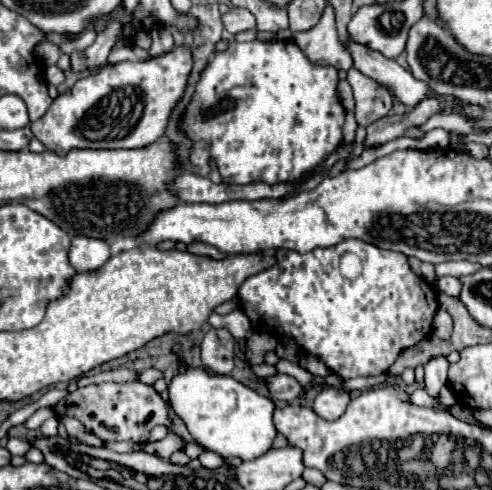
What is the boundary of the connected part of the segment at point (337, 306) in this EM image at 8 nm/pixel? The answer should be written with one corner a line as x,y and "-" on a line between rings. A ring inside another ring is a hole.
344,240
338,246
316,248
306,254
276,250
276,256
278,262
272,268
246,278
240,286
238,304
242,312
250,318
254,330
294,340
304,354
316,356
344,380
384,374
402,350
416,346
432,332
432,320
438,310
436,292
426,280
412,272
408,256
402,256
402,252
382,250
364,240
-
346,252
354,252
362,262
362,272
356,278
344,278
340,272
340,258

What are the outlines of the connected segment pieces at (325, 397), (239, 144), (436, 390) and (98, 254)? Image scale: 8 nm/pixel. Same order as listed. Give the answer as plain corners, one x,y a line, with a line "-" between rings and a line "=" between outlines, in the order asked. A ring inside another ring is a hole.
326,388
314,398
312,410
324,420
338,420
350,402
350,396
340,388
=
230,42
226,52
214,54
196,86
194,100
182,118
184,132
194,140
190,156
194,174
208,176
208,158
214,158
222,180
228,184
248,184
262,180
268,184
294,182
310,174
322,158
342,142
346,110
338,98
338,70
312,64
294,42
=
434,358
424,366
424,390
432,396
438,398
442,386
446,386
446,376
448,376
448,362
446,358
=
76,236
70,246
70,264
76,272
98,272
110,258
110,248
104,240

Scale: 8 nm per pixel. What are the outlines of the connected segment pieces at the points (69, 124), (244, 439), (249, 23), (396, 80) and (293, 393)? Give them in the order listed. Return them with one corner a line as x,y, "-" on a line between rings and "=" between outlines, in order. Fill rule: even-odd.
174,46
170,52
142,62
118,62
102,68
98,74
80,78
68,94
60,94
48,112
30,128
34,136
52,152
66,154
70,148
142,148
164,136
168,118
186,92
192,70
190,48
=
186,368
170,380
168,402
176,416
186,424
192,438
202,448
216,452
226,460
254,460
268,452
276,438
276,428
272,424
274,402
232,376
220,376
206,368
=
230,8
230,12
226,12
222,16
222,20
224,20
224,26
230,34
254,30
254,14
246,8
=
350,38
344,44
344,48
350,52
356,70
360,70
362,74
374,78
378,84
392,90
396,94
396,98
402,100
404,104
416,106
422,98
434,96
428,92
428,86
424,82
416,80
408,70
404,70
394,60
382,56
380,52
374,52
374,50
366,48
364,44
358,44
=
276,374
270,380
266,380
266,384
268,384
270,396
274,400
296,402
296,400
302,400
306,396
304,388
292,376
286,376
286,374

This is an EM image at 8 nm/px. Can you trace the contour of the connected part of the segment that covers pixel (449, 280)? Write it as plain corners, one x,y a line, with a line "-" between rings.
440,276
436,278
436,288
450,294
450,296
458,296
460,294
460,282
454,276

